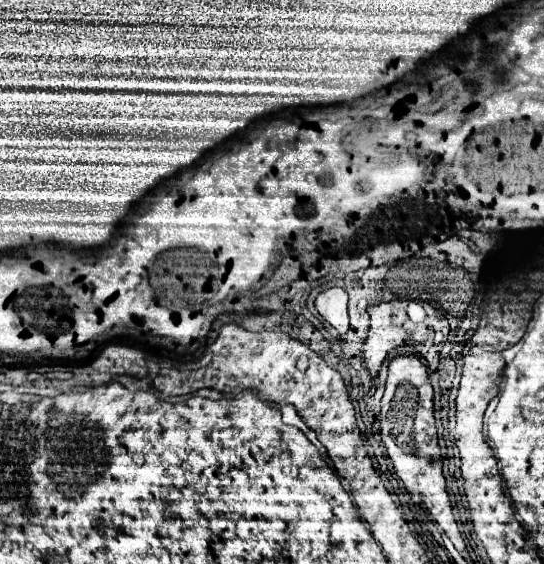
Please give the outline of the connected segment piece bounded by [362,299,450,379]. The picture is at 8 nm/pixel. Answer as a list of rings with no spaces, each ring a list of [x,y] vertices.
[[[394,299],[394,301],[388,301],[388,303],[380,303],[380,305],[374,305],[368,309],[368,315],[370,315],[370,329],[368,329],[368,335],[364,339],[364,345],[362,345],[362,357],[364,357],[364,367],[366,371],[370,373],[372,379],[378,377],[378,371],[380,371],[380,365],[384,363],[384,359],[388,357],[390,351],[402,347],[402,345],[410,345],[410,347],[420,347],[420,355],[430,363],[430,369],[436,371],[438,369],[438,361],[440,361],[440,351],[442,351],[442,345],[446,343],[448,339],[448,319],[438,311],[434,309],[432,305],[424,303],[424,309],[426,309],[426,319],[422,323],[412,323],[406,315],[406,305],[408,301],[406,299]]]

